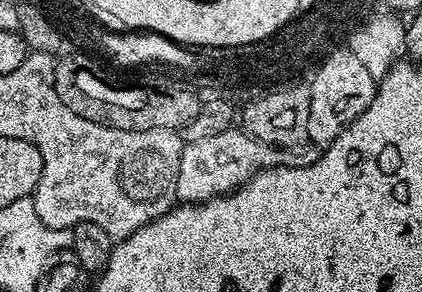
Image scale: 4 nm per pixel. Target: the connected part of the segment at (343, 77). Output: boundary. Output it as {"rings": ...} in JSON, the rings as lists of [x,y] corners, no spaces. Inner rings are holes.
{"rings":[[[337,52],[337,55],[329,57],[313,88],[313,116],[307,121],[308,143],[332,146],[341,139],[346,126],[359,118],[367,106],[371,106],[371,98],[375,98],[377,86],[378,81],[371,78],[367,66],[363,66],[363,62],[359,62],[353,52]]]}

